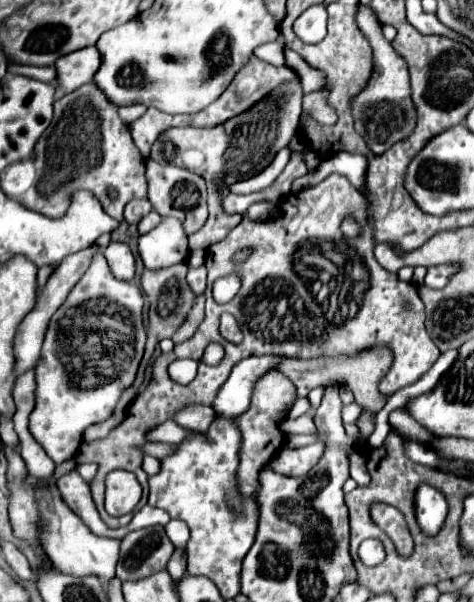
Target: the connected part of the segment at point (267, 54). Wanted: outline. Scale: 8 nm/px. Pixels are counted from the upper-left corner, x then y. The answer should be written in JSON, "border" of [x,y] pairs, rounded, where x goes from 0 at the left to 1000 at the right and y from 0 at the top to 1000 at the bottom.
{"border":[[[576,68],[576,71],[559,71],[559,75],[542,78],[542,81],[538,81],[538,91],[542,91],[546,98],[572,105],[572,108],[593,111],[593,108],[601,108],[601,88],[597,88],[597,81],[601,81],[597,71]]]}

